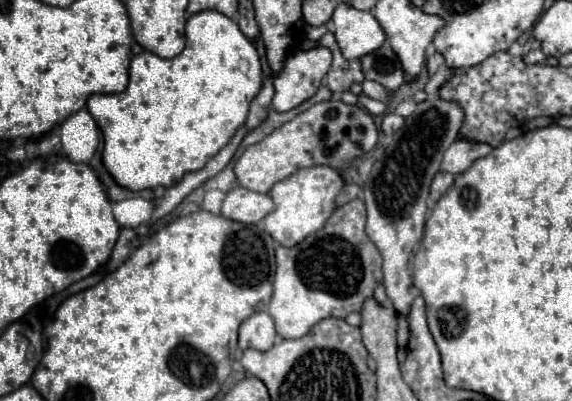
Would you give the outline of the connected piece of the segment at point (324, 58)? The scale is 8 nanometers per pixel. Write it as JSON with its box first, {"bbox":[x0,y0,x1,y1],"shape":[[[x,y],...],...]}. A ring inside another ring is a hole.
{"bbox":[273,47,331,111],"shape":[[[313,47],[309,51],[295,51],[285,59],[281,73],[273,77],[273,109],[289,111],[313,97],[321,87],[321,79],[331,67],[331,51],[327,47]]]}

